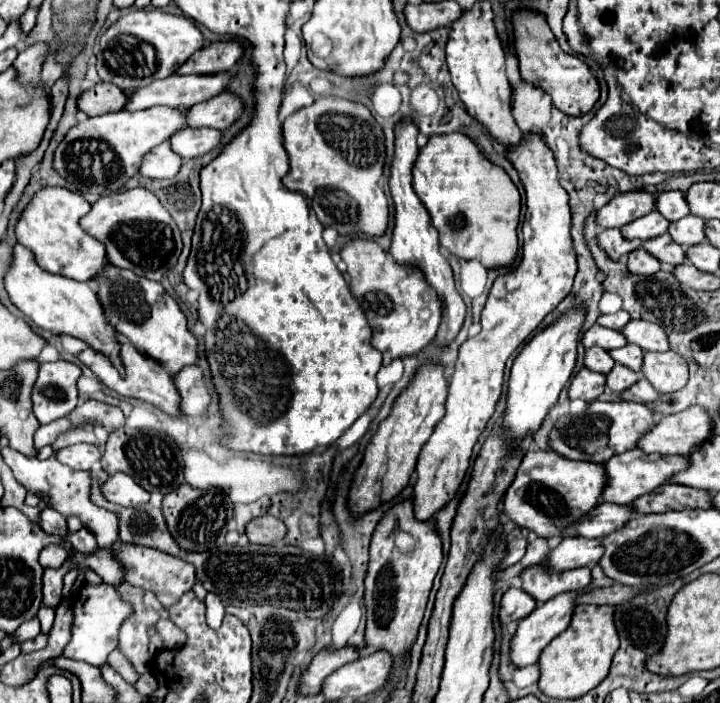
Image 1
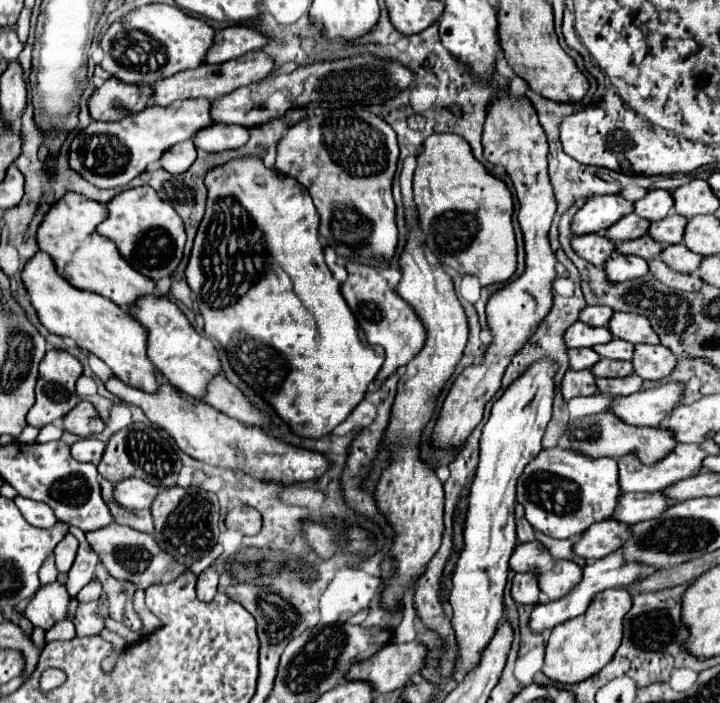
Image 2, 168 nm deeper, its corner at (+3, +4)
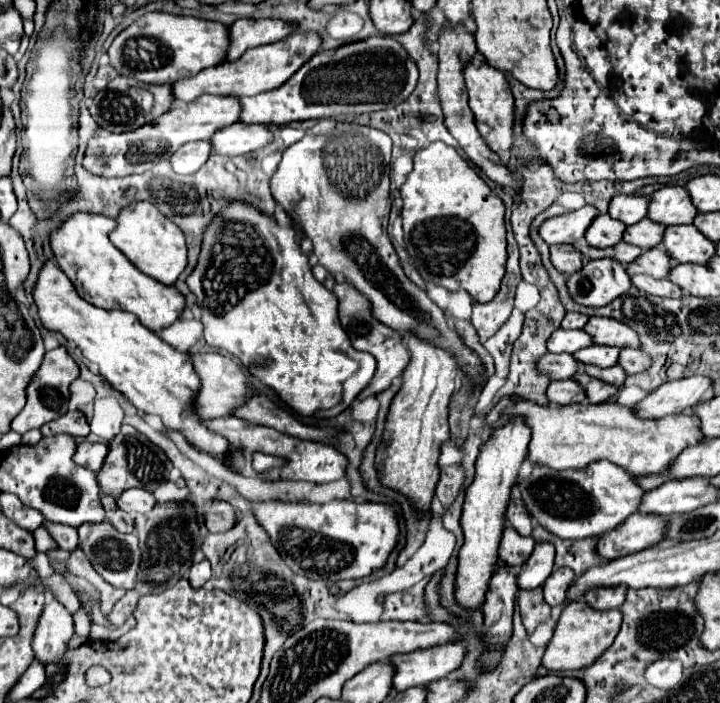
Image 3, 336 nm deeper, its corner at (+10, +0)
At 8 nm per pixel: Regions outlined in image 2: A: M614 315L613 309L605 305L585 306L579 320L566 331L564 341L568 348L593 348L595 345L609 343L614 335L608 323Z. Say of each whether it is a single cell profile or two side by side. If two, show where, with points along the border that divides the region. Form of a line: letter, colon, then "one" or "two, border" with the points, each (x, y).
A: two, border (578, 321), (581, 320), (592, 326), (607, 326)

